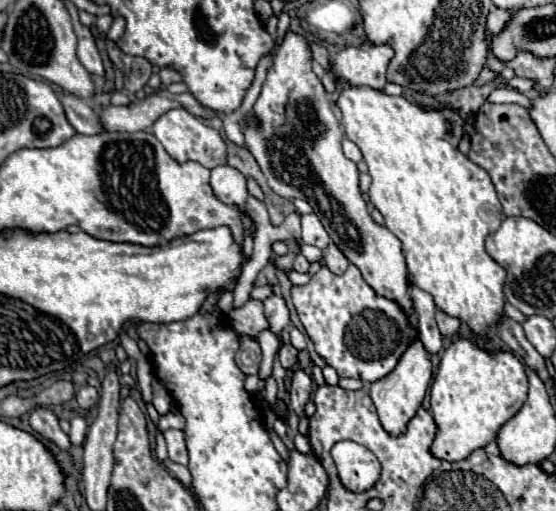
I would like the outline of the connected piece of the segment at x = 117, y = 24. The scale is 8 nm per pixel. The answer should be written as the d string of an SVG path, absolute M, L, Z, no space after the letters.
M116 17L106 34L106 37L114 42L117 42L124 34L126 22L123 17Z

